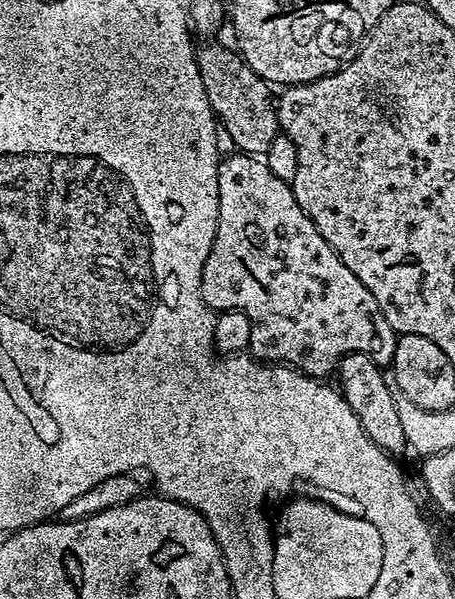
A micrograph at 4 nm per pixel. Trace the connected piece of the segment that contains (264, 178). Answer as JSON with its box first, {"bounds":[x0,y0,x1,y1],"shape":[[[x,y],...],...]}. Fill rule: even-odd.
{"bounds":[200,154,398,378],"shape":[[[233,154],[221,159],[216,241],[206,258],[200,289],[209,308],[233,308],[247,314],[252,323],[248,348],[257,360],[287,364],[308,376],[324,378],[327,372],[335,373],[340,357],[351,352],[370,354],[381,366],[391,365],[394,358],[398,333],[378,310],[374,294],[354,278],[350,266],[318,234],[318,226],[298,206],[291,183],[278,178],[259,155]]]}

